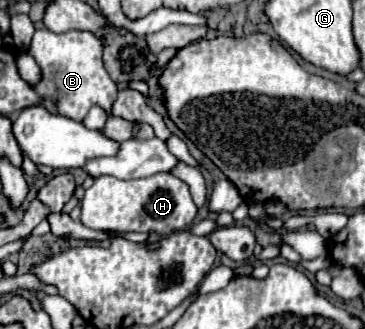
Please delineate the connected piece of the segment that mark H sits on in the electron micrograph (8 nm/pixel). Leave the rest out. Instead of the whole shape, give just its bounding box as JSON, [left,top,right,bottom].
[80,172,196,236]

